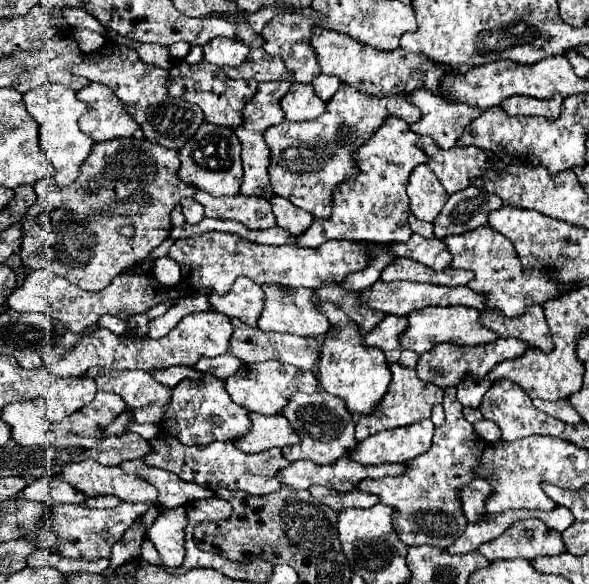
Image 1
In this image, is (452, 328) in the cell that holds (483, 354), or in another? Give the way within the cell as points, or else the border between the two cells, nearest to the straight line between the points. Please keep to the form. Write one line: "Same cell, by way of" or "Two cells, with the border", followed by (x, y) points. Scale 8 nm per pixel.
Two cells, with the border (419, 356), (426, 351), (430, 351), (432, 347), (438, 346), (440, 343), (478, 346), (491, 343), (497, 338)

